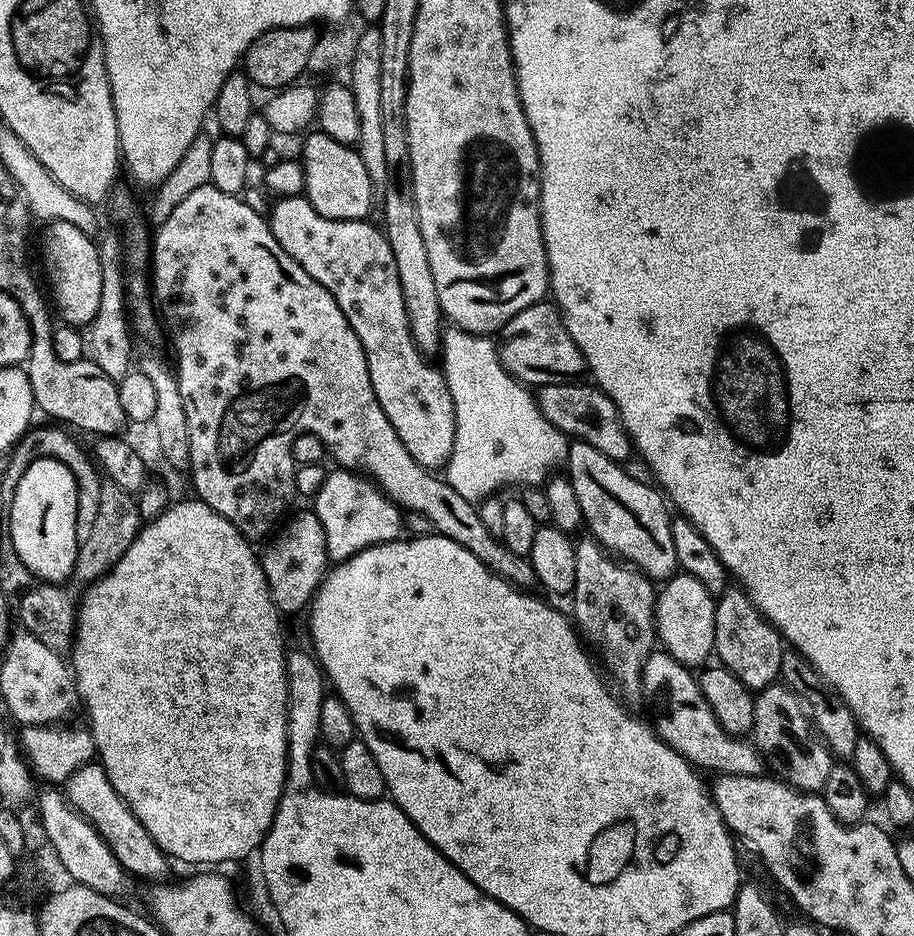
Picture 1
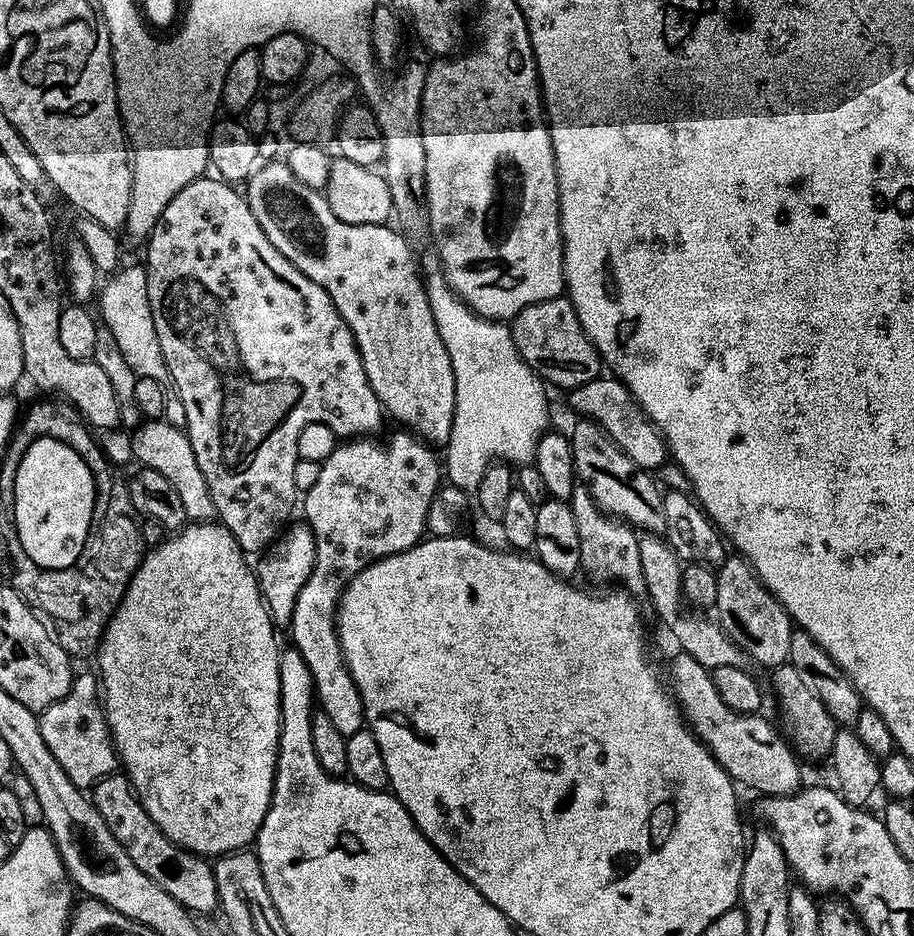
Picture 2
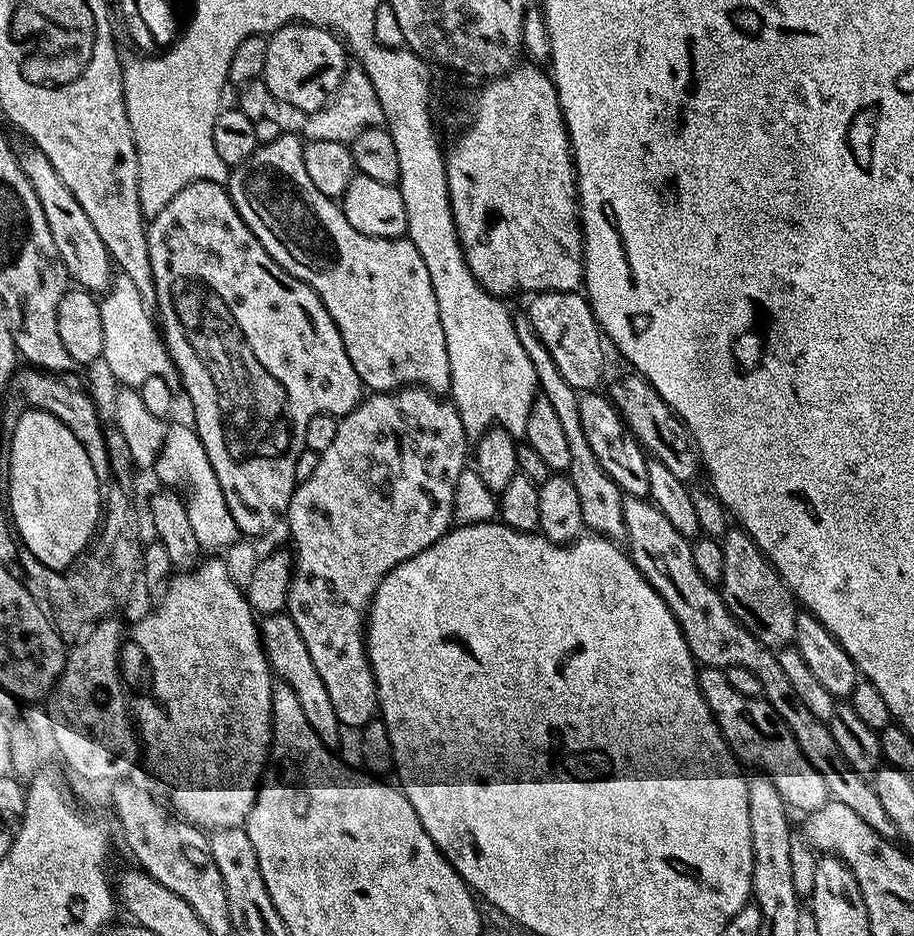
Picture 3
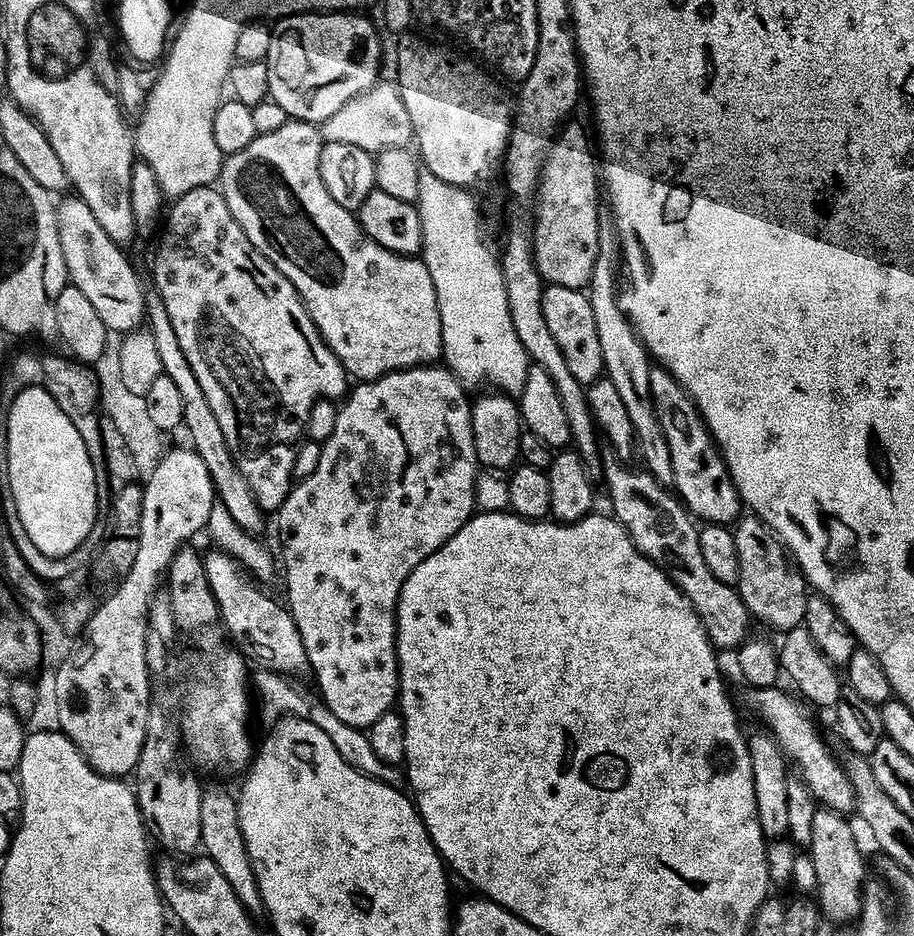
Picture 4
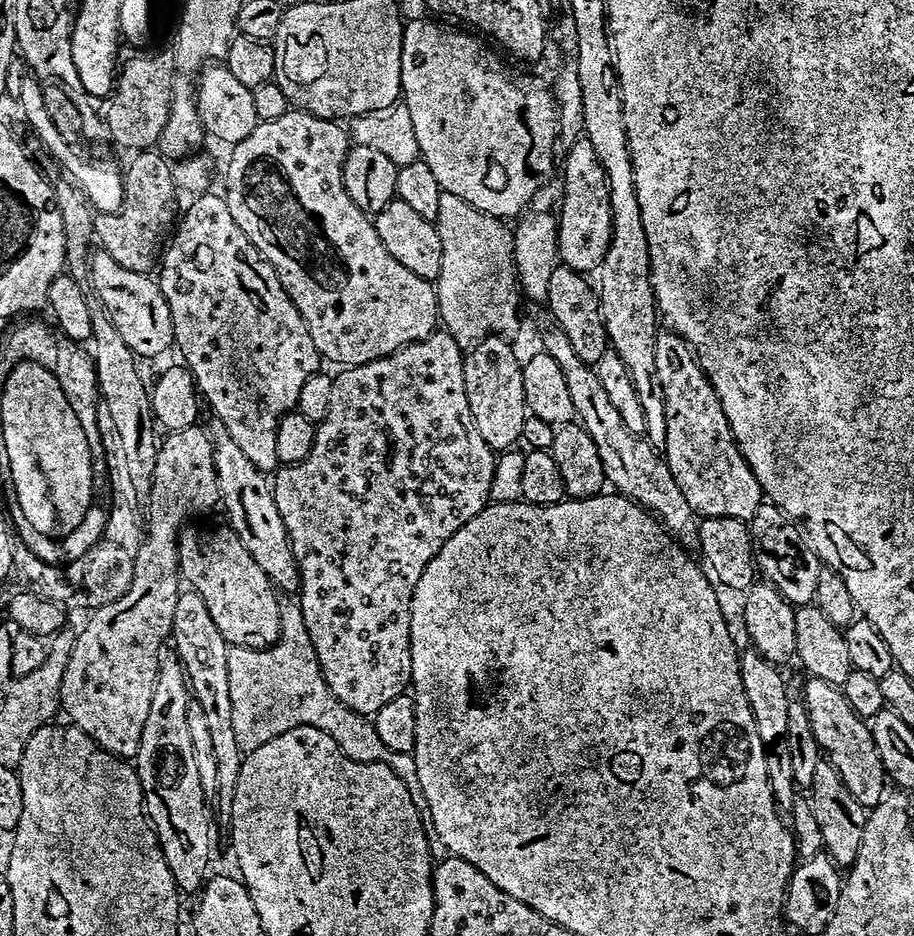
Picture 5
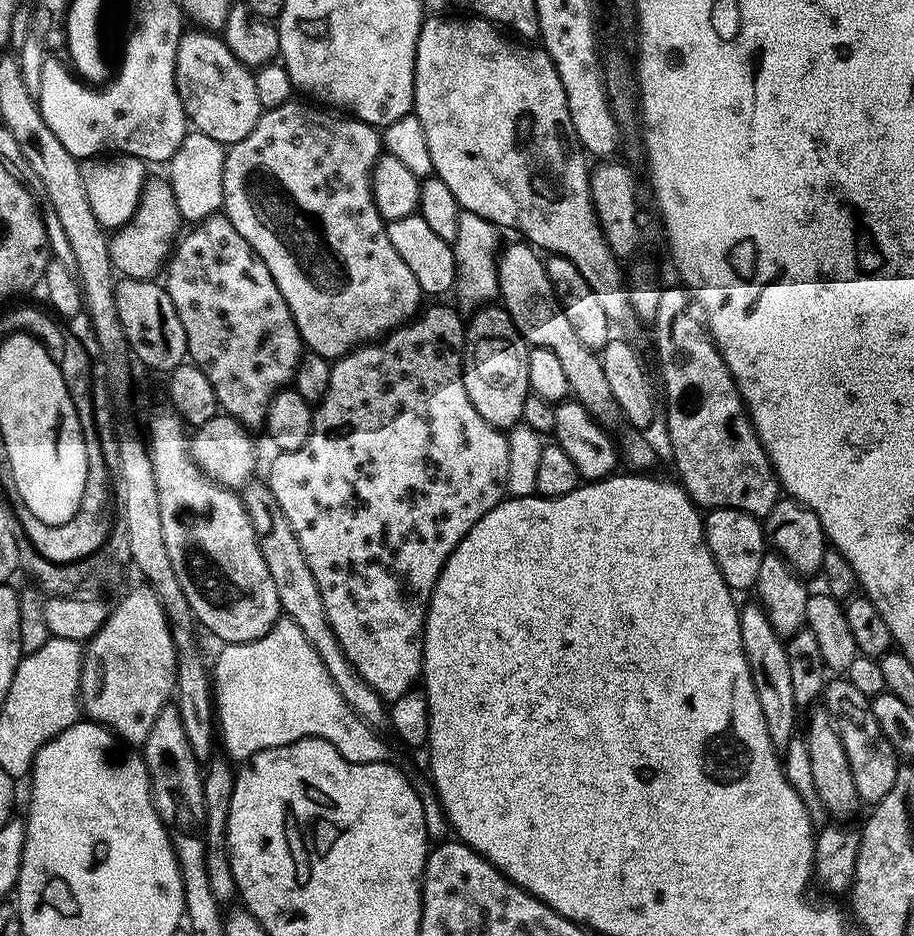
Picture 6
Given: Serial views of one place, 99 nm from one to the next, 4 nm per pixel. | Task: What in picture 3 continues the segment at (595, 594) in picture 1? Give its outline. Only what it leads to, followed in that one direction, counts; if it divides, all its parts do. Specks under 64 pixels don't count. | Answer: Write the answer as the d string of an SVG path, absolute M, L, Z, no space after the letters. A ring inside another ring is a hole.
M520 314L520 317L517 315L512 325L518 334L518 342L522 342L522 350L526 350L530 362L534 362L539 395L545 396L551 402L570 446L570 466L566 475L570 482L574 482L574 490L578 493L585 529L613 542L623 541L626 537L626 518L622 514L625 493L620 491L618 482L614 482L614 478L610 478L610 474L606 474L606 470L598 466L598 458L594 458L594 450L590 450L590 442L586 442L586 433L582 430L582 417L578 414L581 393L572 388L570 382L566 382L566 378L562 378L558 366L554 366L554 358L550 358L550 350L542 346L542 338L538 338L527 314Z

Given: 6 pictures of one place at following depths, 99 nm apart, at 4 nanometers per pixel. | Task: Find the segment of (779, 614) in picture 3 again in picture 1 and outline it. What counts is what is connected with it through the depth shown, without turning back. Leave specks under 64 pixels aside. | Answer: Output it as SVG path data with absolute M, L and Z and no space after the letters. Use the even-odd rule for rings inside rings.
M730 586L716 597L714 610L715 659L747 688L759 690L780 680L780 667L786 651L786 641L780 631L754 606L743 588Z

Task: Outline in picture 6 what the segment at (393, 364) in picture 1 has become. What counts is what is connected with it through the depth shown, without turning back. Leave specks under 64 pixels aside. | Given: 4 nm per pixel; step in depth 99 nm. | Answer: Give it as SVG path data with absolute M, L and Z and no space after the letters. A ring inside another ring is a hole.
M289 102L261 111L258 122L242 142L231 145L227 149L224 157L224 198L222 201L223 215L228 221L250 242L250 246L266 262L266 270L270 270L270 278L278 286L286 306L296 323L296 329L300 331L300 339L311 351L322 354L333 362L340 359L352 349L371 344L392 331L393 328L400 327L401 324L408 323L421 311L422 293L418 286L418 278L410 274L406 262L398 258L398 250L390 246L388 229L386 222L378 214L376 204L372 200L372 168L382 155L382 136L373 125L362 122L348 114L333 114L323 107L311 108L308 104L296 104Z

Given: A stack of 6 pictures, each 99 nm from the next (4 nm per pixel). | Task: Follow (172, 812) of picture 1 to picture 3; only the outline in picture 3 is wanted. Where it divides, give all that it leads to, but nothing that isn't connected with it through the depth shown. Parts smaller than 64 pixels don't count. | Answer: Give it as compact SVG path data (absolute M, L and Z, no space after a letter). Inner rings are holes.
M207 558L201 559L199 563L197 563L196 567L191 570L181 571L179 574L173 575L171 579L168 581L168 589L166 590L165 596L155 601L153 612L148 612L144 617L141 618L140 621L137 622L136 625L133 626L132 632L130 628L130 640L132 636L132 640L134 643L140 647L140 652L144 655L144 660L148 663L148 672L152 675L152 696L156 700L140 700L131 705L130 712L134 717L135 727L138 729L138 739L142 745L142 760L143 763L148 763L148 768L153 772L154 775L157 776L158 779L161 780L162 783L165 784L166 787L169 788L168 792L168 800L172 803L170 805L171 811L175 813L177 817L183 823L191 824L193 828L198 828L201 830L215 830L218 828L238 828L241 827L247 821L248 815L250 814L250 810L254 806L254 802L256 801L256 789L260 786L260 781L266 771L266 761L270 756L270 745L272 742L272 686L274 683L274 673L272 671L272 667L268 665L268 659L266 658L266 654L264 653L264 644L260 641L260 626L258 623L257 613L253 612L251 604L248 602L248 598L243 587L240 588L236 585L236 580L232 577L232 572L227 568L226 565L223 564L220 560L207 560Z

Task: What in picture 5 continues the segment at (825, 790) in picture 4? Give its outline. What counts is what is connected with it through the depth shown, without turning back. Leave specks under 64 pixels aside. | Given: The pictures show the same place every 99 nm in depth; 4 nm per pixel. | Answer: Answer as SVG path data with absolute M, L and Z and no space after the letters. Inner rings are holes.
M808 678L805 681L802 703L808 713L808 725L812 728L816 747L838 772L846 790L854 794L854 802L858 802L866 810L875 808L886 795L886 777L878 758L871 727L863 717L856 716L850 710L843 691L837 685L822 682L821 679Z

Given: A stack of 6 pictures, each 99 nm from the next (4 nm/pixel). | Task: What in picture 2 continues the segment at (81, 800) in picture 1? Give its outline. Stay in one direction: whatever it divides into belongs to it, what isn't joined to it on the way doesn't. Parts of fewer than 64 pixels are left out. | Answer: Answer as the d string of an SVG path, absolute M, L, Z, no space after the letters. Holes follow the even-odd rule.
M113 774L99 780L90 792L92 805L102 814L102 822L110 826L110 834L118 838L122 850L130 854L130 859L134 861L134 866L142 870L170 898L174 898L193 914L199 912L216 912L220 899L218 890L214 886L214 874L212 864L205 857L197 856L195 852L188 852L185 848L179 848L158 826L154 826L154 818L146 814L146 810L140 805L140 799L132 791L132 785L128 783L128 777L123 774Z

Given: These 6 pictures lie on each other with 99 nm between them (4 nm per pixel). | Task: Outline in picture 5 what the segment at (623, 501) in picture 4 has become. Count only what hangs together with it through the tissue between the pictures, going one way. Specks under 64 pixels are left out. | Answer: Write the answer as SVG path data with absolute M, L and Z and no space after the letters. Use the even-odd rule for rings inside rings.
M549 326L544 332L544 344L542 350L550 354L562 366L562 374L566 378L566 386L570 390L570 399L574 401L576 420L581 428L594 438L594 446L598 446L598 458L602 458L602 470L605 481L612 484L617 493L641 504L651 516L656 517L664 526L664 531L685 550L699 549L698 526L700 520L695 510L686 502L678 482L674 482L674 474L670 474L670 466L665 462L663 455L652 447L649 440L643 436L630 434L618 415L618 410L610 402L602 382L598 378L595 367L582 362L578 354L574 354L574 348L562 334L562 330L555 326Z

